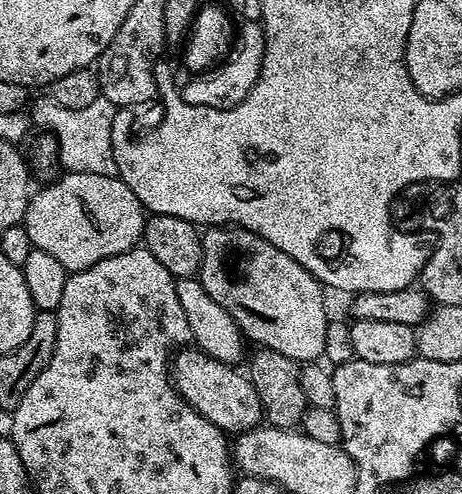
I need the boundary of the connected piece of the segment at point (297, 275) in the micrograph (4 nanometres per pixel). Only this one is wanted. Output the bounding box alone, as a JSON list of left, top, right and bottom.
[199,225,330,365]

